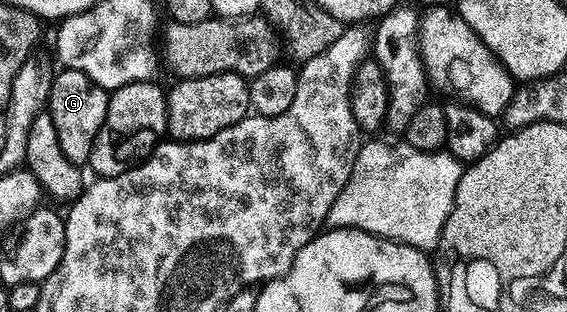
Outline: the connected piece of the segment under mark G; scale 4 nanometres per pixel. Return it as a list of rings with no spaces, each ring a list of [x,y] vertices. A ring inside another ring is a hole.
[[[61,68],[54,73],[47,109],[51,120],[55,120],[55,133],[63,147],[63,156],[77,166],[84,167],[89,161],[95,136],[99,136],[99,128],[103,128],[103,120],[107,116],[109,95],[110,91],[95,84],[91,76],[83,76],[83,72]]]

